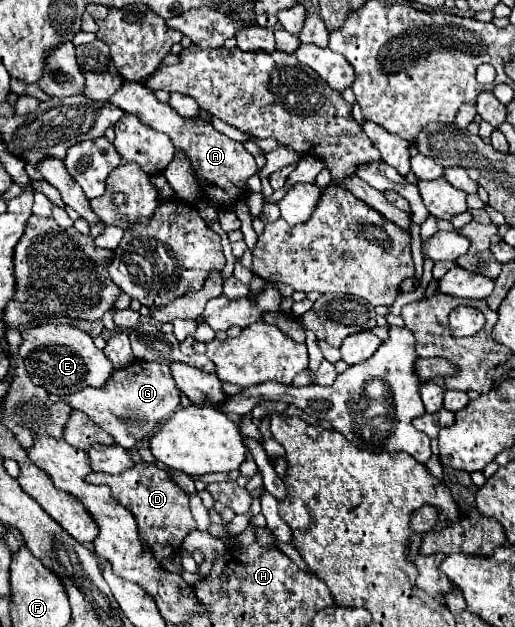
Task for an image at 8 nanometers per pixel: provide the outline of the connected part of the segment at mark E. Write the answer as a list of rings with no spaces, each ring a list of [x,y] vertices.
[[[41,324],[31,326],[23,332],[23,342],[19,348],[19,356],[25,362],[25,368],[33,380],[33,384],[43,386],[49,394],[71,394],[81,390],[81,386],[103,386],[113,372],[111,362],[105,358],[103,350],[93,346],[89,334],[75,326],[67,324]]]

